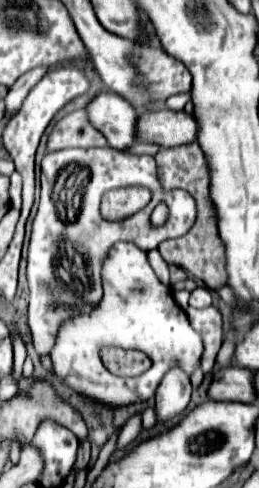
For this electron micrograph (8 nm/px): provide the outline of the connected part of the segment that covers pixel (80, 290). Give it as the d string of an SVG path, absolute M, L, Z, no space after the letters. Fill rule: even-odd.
M110 147L104 149L62 149L56 153L46 153L42 159L42 193L40 193L40 205L38 213L32 223L32 235L30 235L30 245L28 245L28 285L30 285L30 305L28 305L28 325L34 337L34 347L42 355L50 353L54 347L54 333L56 333L56 323L60 323L60 315L52 315L54 319L46 319L46 307L50 305L50 299L46 299L46 287L50 289L50 295L54 301L64 303L70 307L72 313L78 313L82 307L94 307L102 299L102 279L100 279L100 267L102 261L106 259L106 253L110 251L110 245L118 241L130 241L142 251L156 249L158 243L164 239L174 239L182 237L196 219L196 201L188 191L174 189L172 193L162 193L162 187L158 185L156 179L156 165L152 155L130 155L122 153ZM118 187L148 187L152 191L150 203L134 213L132 217L126 217L122 221L106 221L100 215L100 199L106 191L118 189ZM78 191L84 191L82 203L80 203L80 213L78 213ZM166 201L168 205L168 219L162 227L154 227L150 223L150 213L152 209L160 203Z

